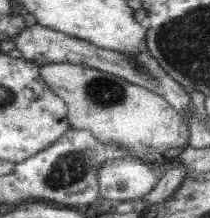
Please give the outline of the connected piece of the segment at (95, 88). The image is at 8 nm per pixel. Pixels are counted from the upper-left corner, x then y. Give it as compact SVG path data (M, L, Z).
M68 62L42 65L41 75L47 87L66 102L67 118L70 128L73 130L90 130L90 133L98 138L99 142L119 144L132 156L157 154L157 152L173 156L181 148L189 146L189 120L179 114L162 96L154 92L131 84L114 74Z

